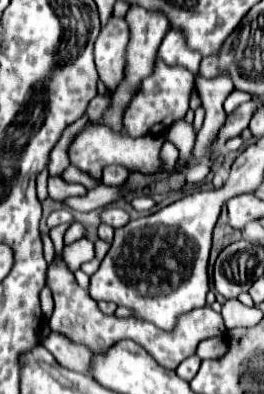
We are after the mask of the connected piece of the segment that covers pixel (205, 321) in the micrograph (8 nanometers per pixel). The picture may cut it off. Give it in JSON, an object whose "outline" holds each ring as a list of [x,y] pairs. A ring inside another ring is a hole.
{"outline":[[[55,256],[55,260],[47,268],[47,286],[51,288],[53,302],[55,302],[55,310],[53,310],[53,316],[49,320],[51,330],[65,334],[67,338],[71,338],[77,344],[89,346],[91,352],[105,352],[105,350],[109,350],[109,346],[113,346],[113,342],[129,338],[129,340],[137,342],[139,346],[143,346],[161,366],[165,366],[169,370],[175,370],[185,358],[195,354],[197,344],[201,340],[225,334],[225,324],[223,324],[221,314],[213,312],[209,306],[191,310],[189,314],[181,314],[171,332],[161,330],[161,328],[157,328],[157,326],[153,326],[153,324],[149,324],[145,320],[137,320],[137,318],[105,316],[99,310],[97,302],[89,296],[89,292],[83,290],[75,282],[73,272],[67,268],[65,260],[59,258],[59,256]]]}

